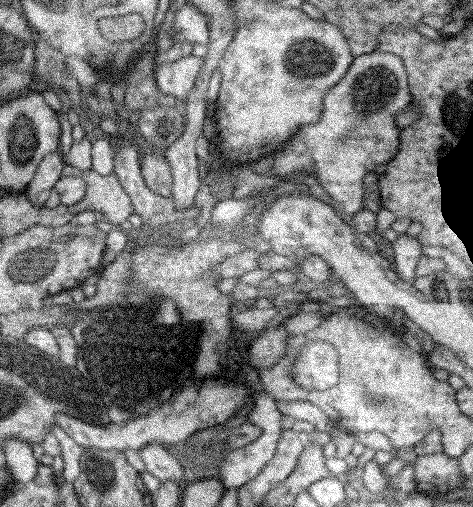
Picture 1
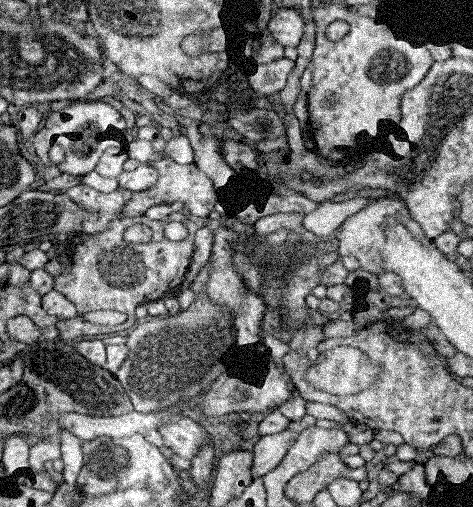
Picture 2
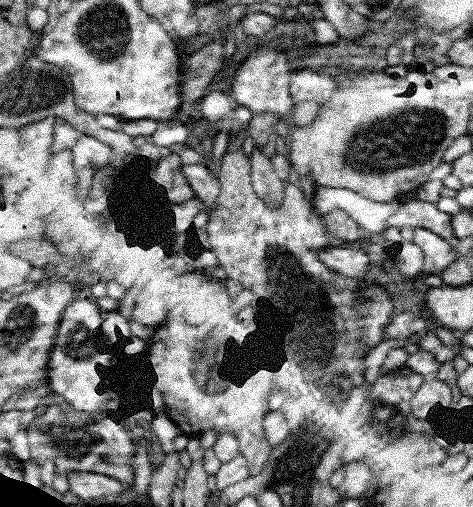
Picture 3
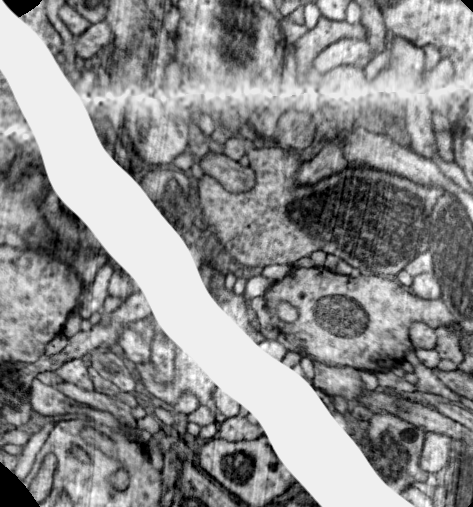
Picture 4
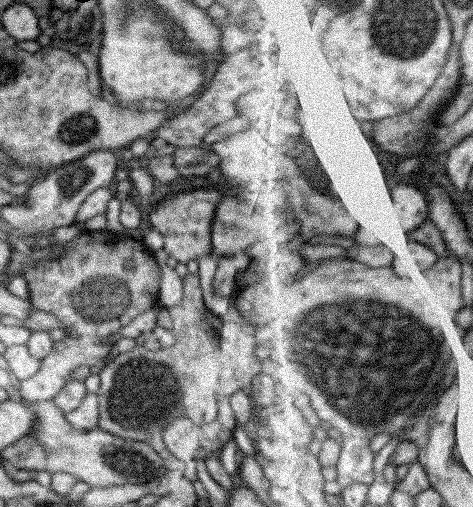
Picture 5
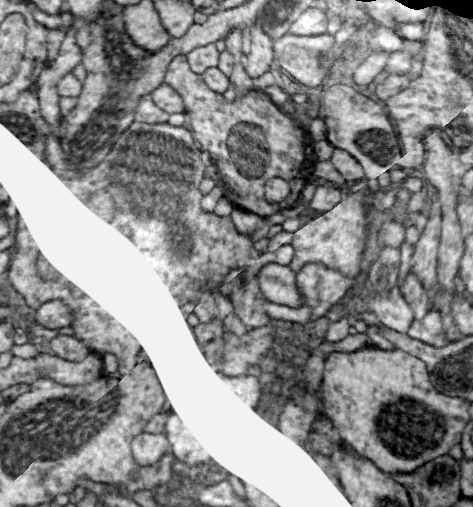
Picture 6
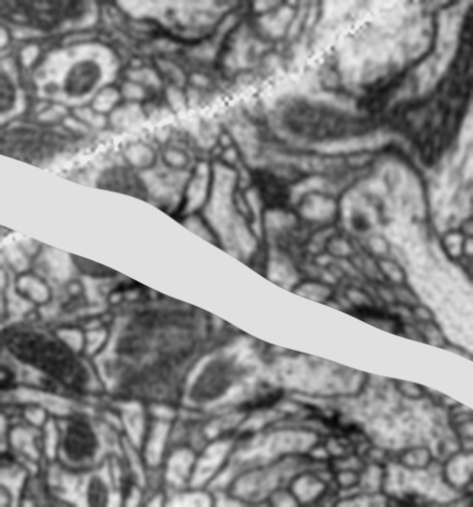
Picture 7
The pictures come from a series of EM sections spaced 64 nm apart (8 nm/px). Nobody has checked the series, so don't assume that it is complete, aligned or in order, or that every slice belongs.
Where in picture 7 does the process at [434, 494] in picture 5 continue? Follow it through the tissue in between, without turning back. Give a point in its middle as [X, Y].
[459, 471]

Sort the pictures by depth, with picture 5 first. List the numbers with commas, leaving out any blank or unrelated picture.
5, 6, 3, 4, 1, 2, 7

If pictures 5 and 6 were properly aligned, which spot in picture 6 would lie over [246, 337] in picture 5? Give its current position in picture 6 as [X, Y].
[118, 338]

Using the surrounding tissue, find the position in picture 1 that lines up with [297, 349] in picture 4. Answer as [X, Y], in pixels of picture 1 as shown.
[52, 214]

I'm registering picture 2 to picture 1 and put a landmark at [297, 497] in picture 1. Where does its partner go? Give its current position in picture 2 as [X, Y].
[315, 490]

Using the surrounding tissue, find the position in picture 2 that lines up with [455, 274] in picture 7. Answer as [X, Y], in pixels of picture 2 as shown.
[452, 272]

